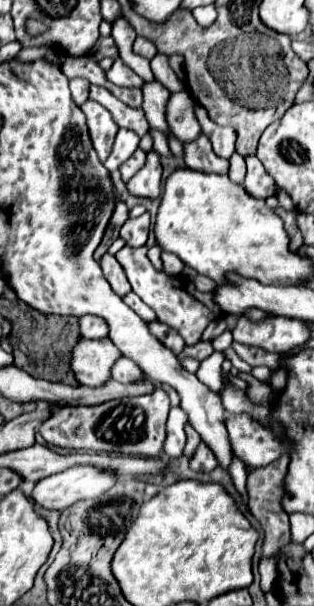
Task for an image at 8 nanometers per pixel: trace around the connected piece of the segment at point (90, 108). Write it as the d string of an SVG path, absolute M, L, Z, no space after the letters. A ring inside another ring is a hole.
M87 99L87 103L83 103L81 109L87 117L87 127L89 127L89 133L91 133L93 147L95 147L99 159L105 161L111 153L111 147L113 147L113 141L115 141L115 135L117 135L119 127L111 119L111 113L95 101Z

